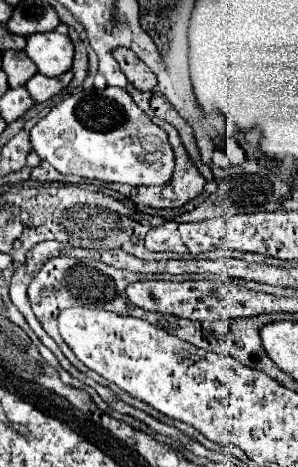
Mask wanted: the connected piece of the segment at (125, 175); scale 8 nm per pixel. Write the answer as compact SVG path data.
M118 87L106 89L90 89L80 91L66 97L60 105L52 107L46 117L42 117L30 131L32 149L40 155L40 159L48 161L54 169L64 175L78 175L96 181L112 181L126 183L132 187L140 185L166 185L172 177L174 169L174 153L168 143L166 131L156 127L146 113L132 101L132 97Z

